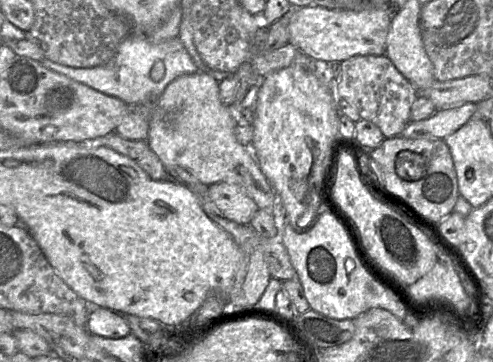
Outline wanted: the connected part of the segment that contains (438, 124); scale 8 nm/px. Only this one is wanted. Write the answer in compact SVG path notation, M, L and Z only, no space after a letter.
M476 103L437 110L429 118L409 122L400 135L407 139L441 139L457 131L476 113Z

